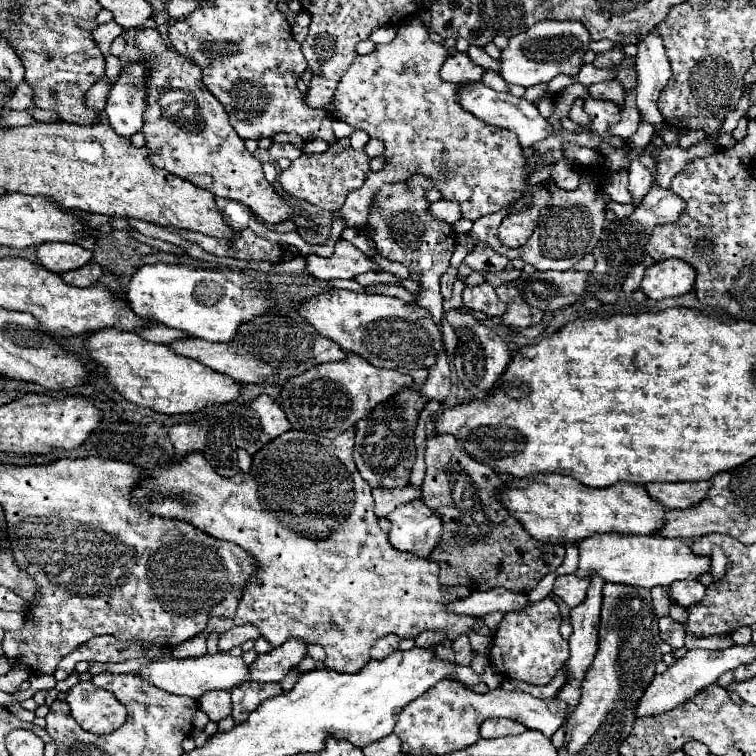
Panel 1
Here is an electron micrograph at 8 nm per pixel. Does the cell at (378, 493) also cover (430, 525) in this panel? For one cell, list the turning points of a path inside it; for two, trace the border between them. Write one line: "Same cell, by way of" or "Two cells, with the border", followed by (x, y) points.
Two cells, with the border (387, 517), (393, 510), (395, 510), (395, 508), (398, 508), (403, 504), (413, 502), (413, 500), (421, 499)

